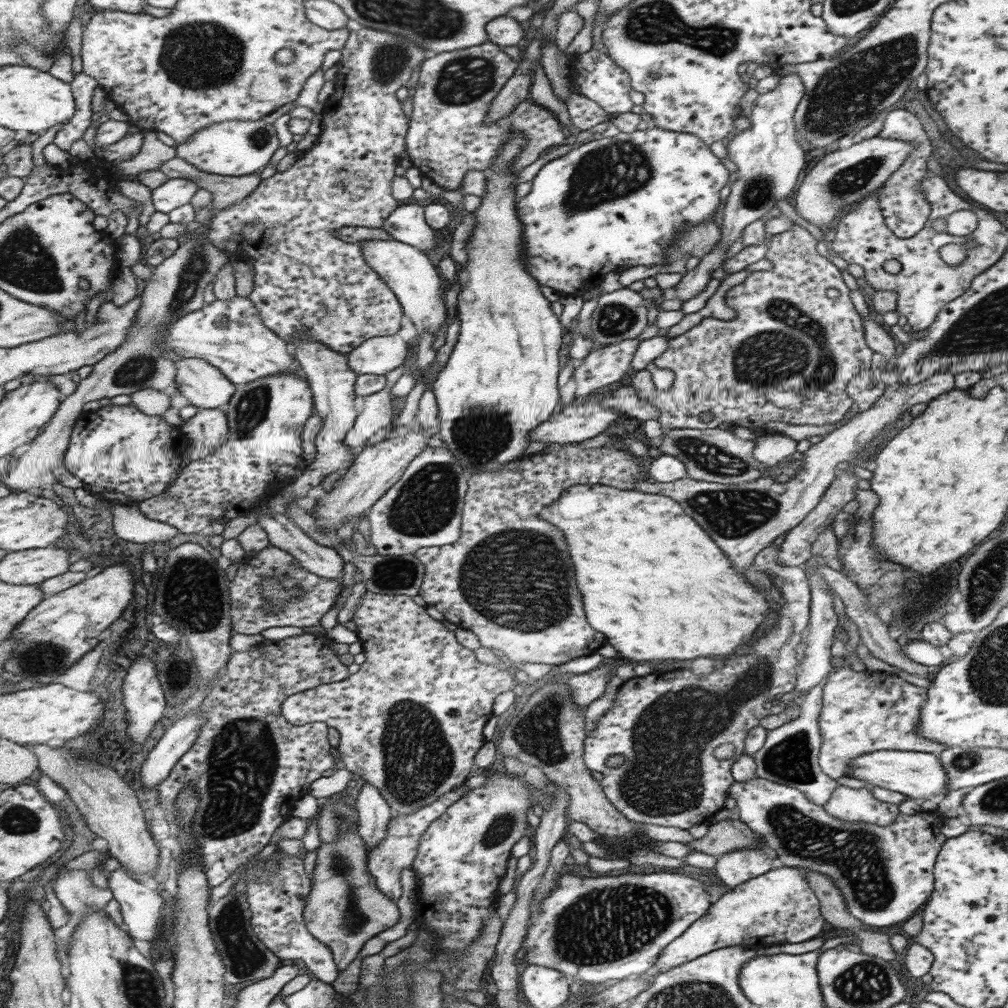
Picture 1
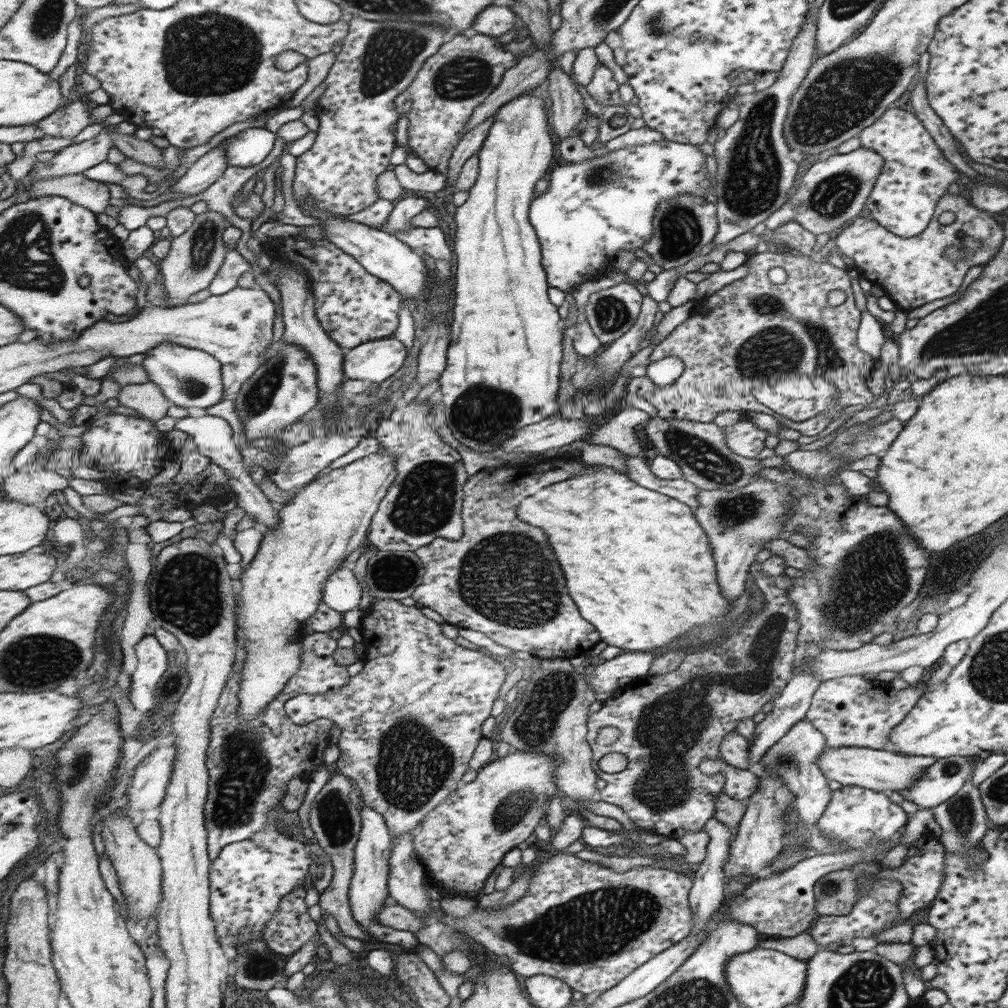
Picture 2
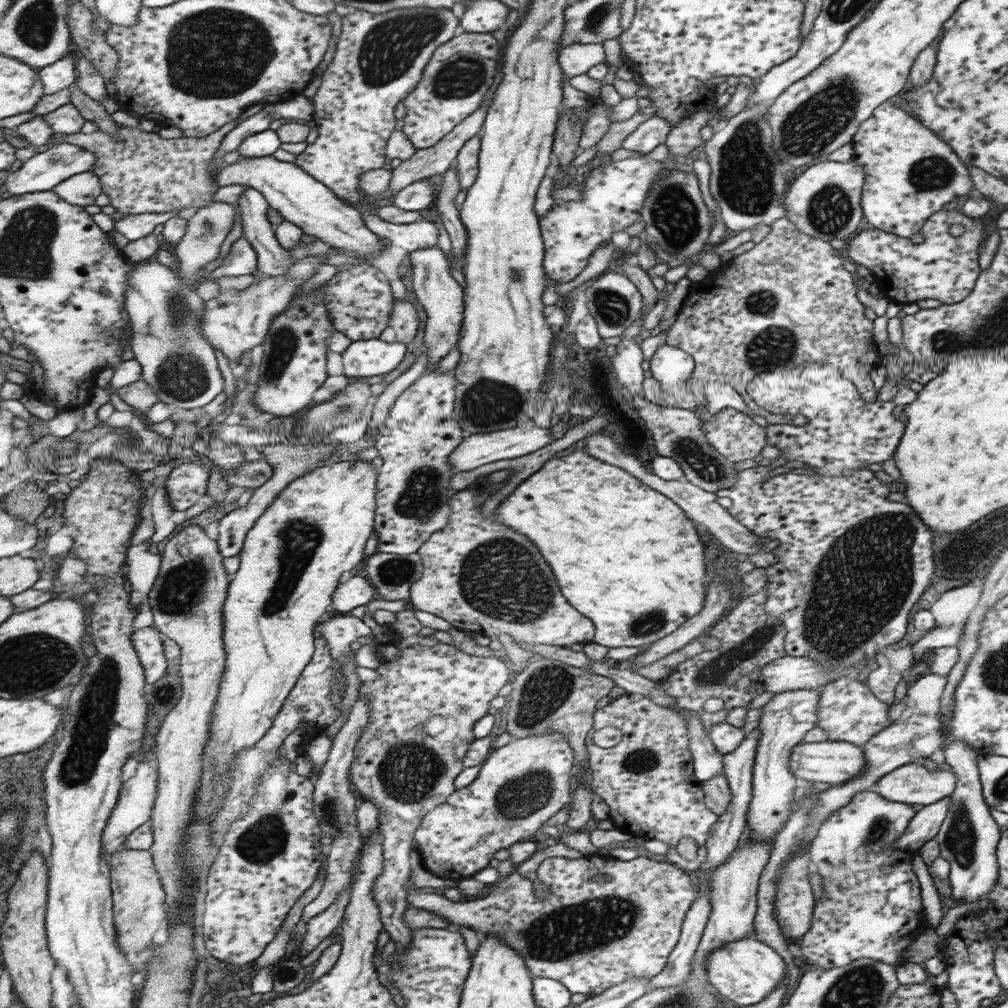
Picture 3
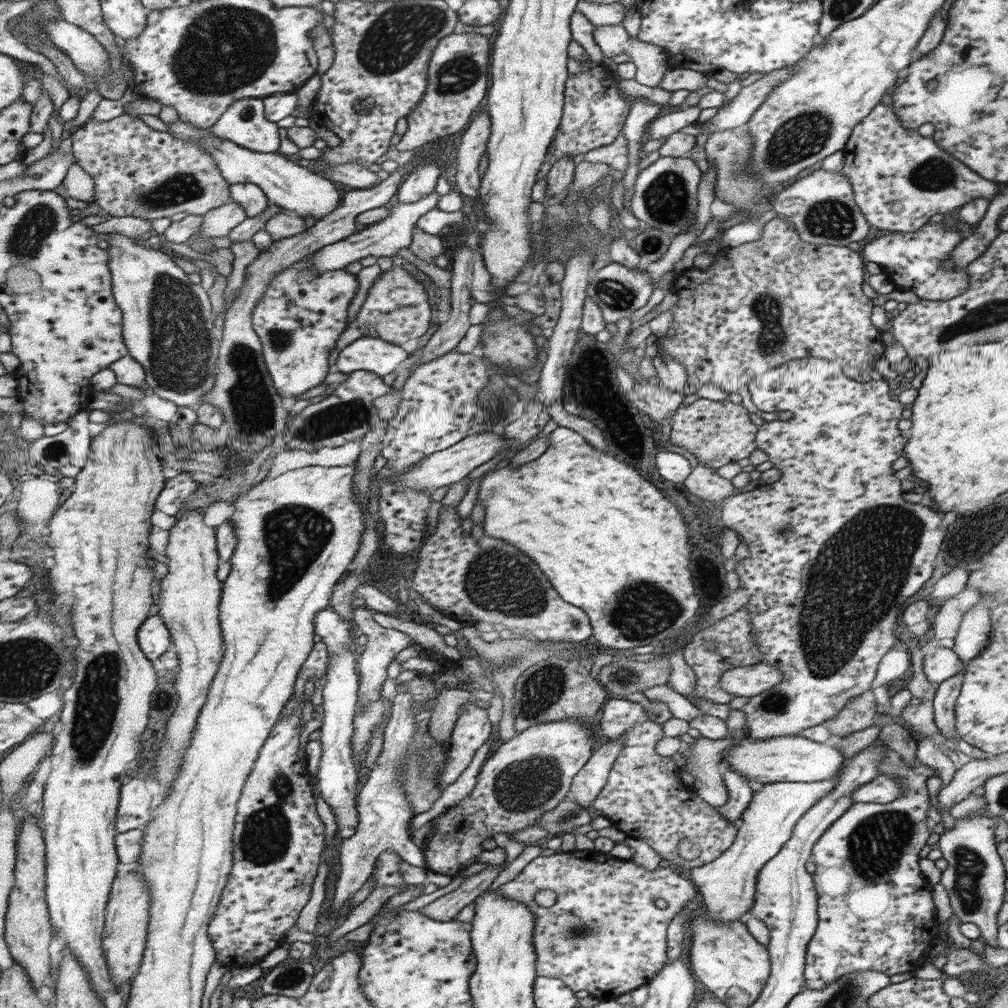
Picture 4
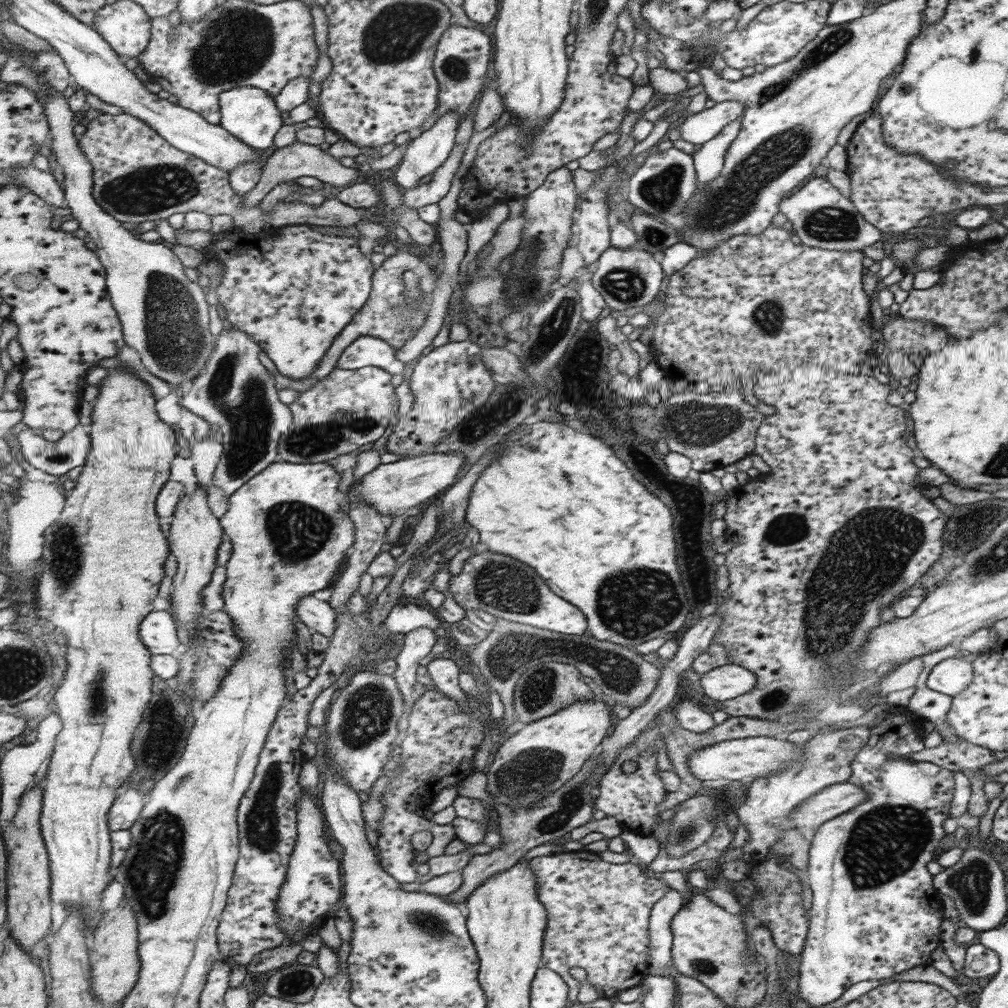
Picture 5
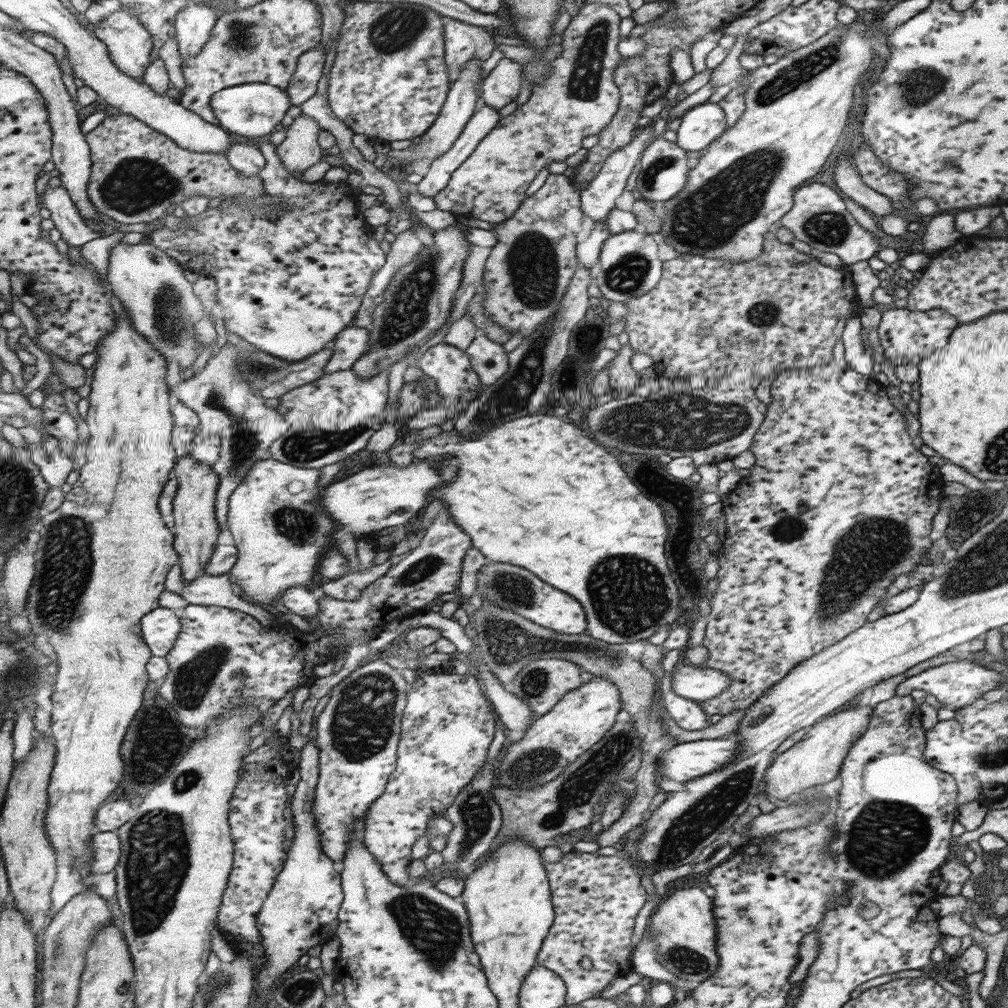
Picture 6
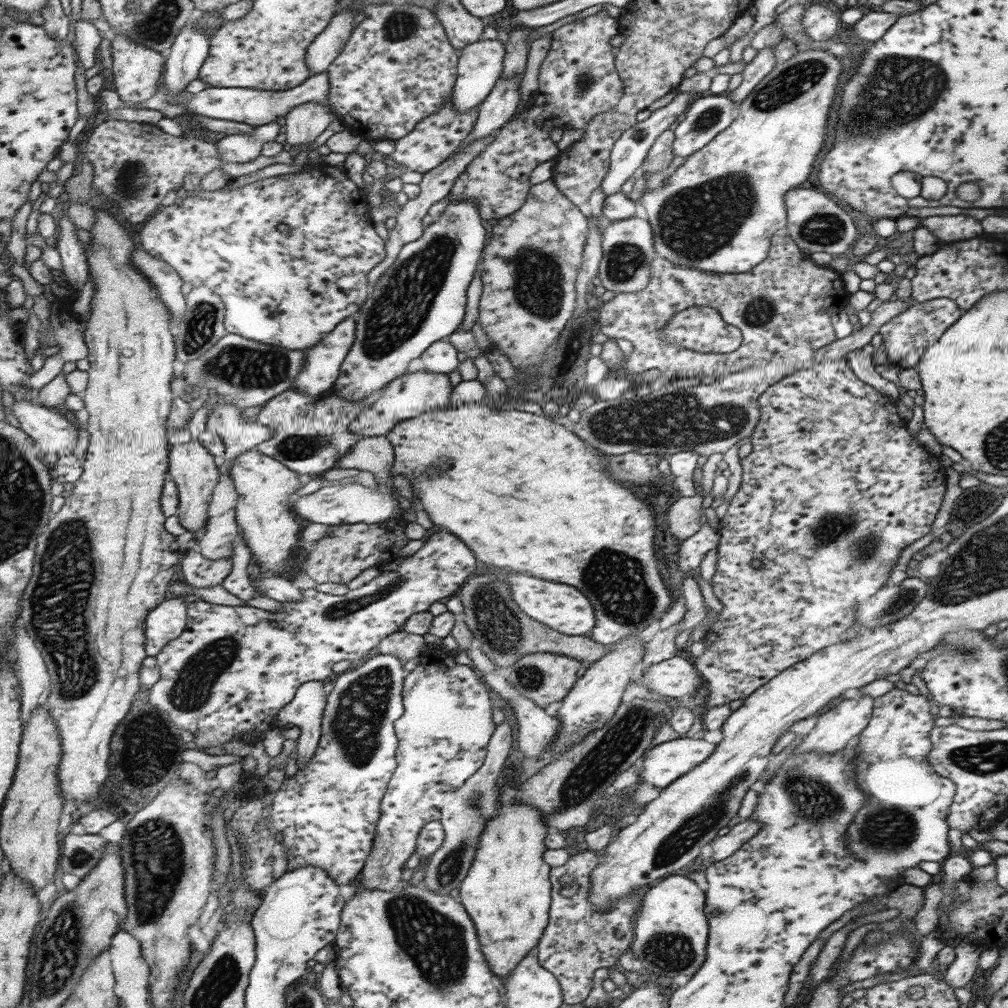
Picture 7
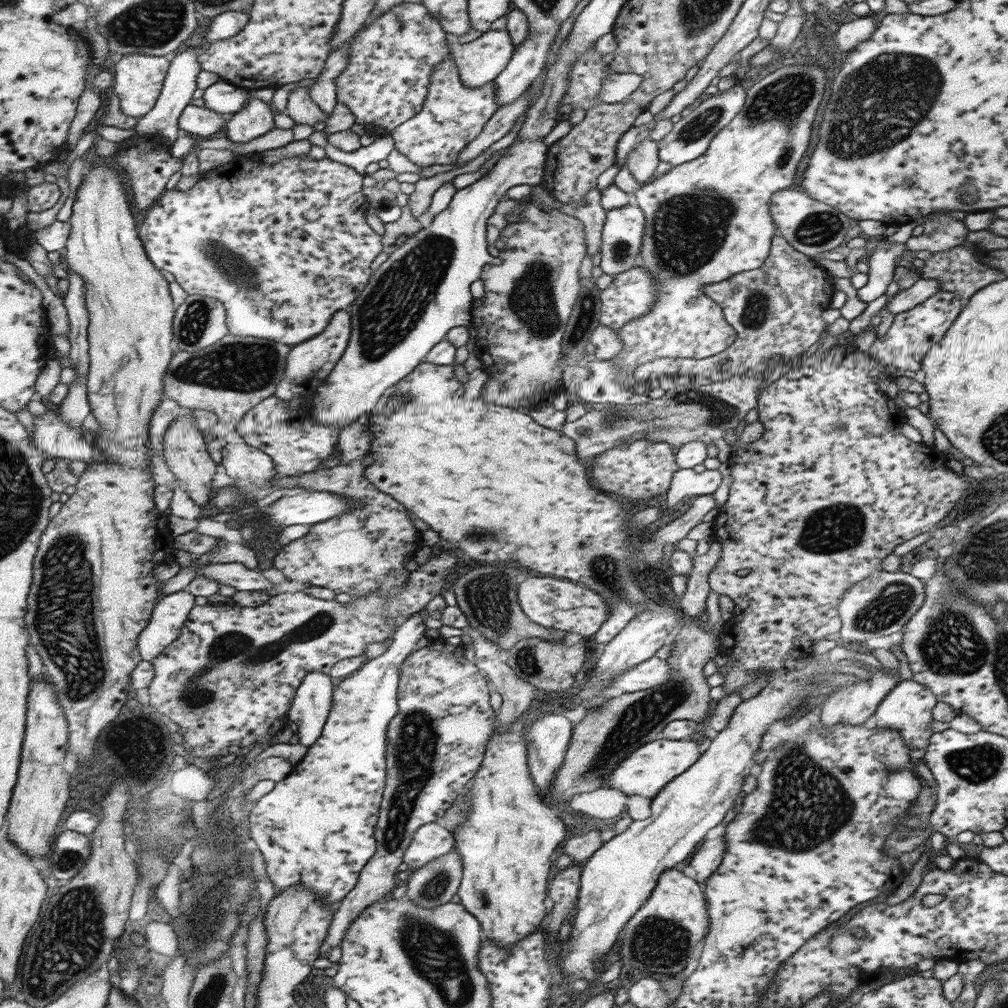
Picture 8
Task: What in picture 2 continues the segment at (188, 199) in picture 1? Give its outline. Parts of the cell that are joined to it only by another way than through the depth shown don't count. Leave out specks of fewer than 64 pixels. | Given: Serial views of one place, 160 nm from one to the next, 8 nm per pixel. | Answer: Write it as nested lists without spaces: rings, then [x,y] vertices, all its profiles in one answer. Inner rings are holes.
[[[218,145],[199,157],[178,180],[178,184],[171,188],[171,192],[189,196],[199,194],[211,184],[215,184],[225,174],[229,165],[226,148]]]

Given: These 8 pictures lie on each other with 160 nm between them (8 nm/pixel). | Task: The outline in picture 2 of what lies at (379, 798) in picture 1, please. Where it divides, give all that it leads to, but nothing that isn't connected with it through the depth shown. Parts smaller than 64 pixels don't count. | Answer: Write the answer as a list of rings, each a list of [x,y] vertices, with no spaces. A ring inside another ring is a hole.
[[[361,805],[363,828],[356,846],[354,862],[354,877],[350,890],[350,905],[355,921],[363,928],[367,928],[369,935],[381,943],[399,946],[413,951],[420,944],[419,935],[408,931],[397,931],[389,926],[379,924],[378,914],[382,912],[390,896],[390,856],[392,855],[395,839],[386,823],[386,818],[379,811],[370,806]]]

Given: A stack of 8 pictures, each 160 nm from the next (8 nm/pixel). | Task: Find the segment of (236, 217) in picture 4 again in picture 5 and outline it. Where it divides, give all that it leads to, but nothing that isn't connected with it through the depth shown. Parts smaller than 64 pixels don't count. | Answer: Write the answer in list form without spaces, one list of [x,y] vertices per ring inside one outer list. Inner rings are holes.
[[[297,138],[294,143],[276,149],[268,156],[266,165],[262,171],[262,179],[253,190],[250,190],[245,195],[246,200],[244,200],[244,205],[246,207],[259,205],[267,196],[267,193],[271,192],[279,183],[293,181],[296,178],[301,178],[301,176],[313,176],[323,183],[342,186],[343,188],[368,179],[358,168],[343,166],[339,159],[328,154],[327,150],[323,151],[319,146],[304,143]]]

